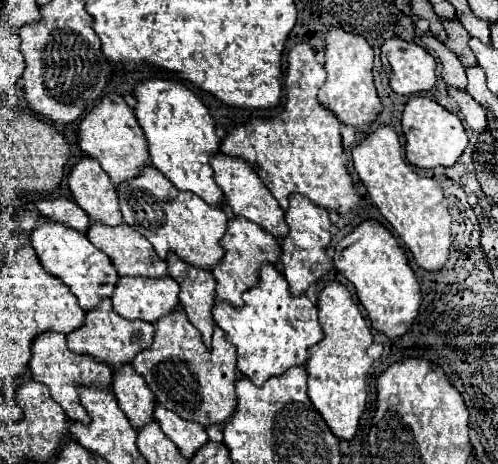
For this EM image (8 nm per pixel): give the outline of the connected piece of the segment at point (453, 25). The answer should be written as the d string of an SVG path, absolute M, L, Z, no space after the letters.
M444 20L442 24L444 24L444 30L448 32L448 38L450 38L450 40L446 42L446 46L456 52L458 60L460 60L466 68L472 68L474 64L478 64L478 62L476 62L476 56L474 56L474 52L472 52L472 48L470 48L470 38L472 38L472 36L462 28L462 24L460 24L458 20Z

